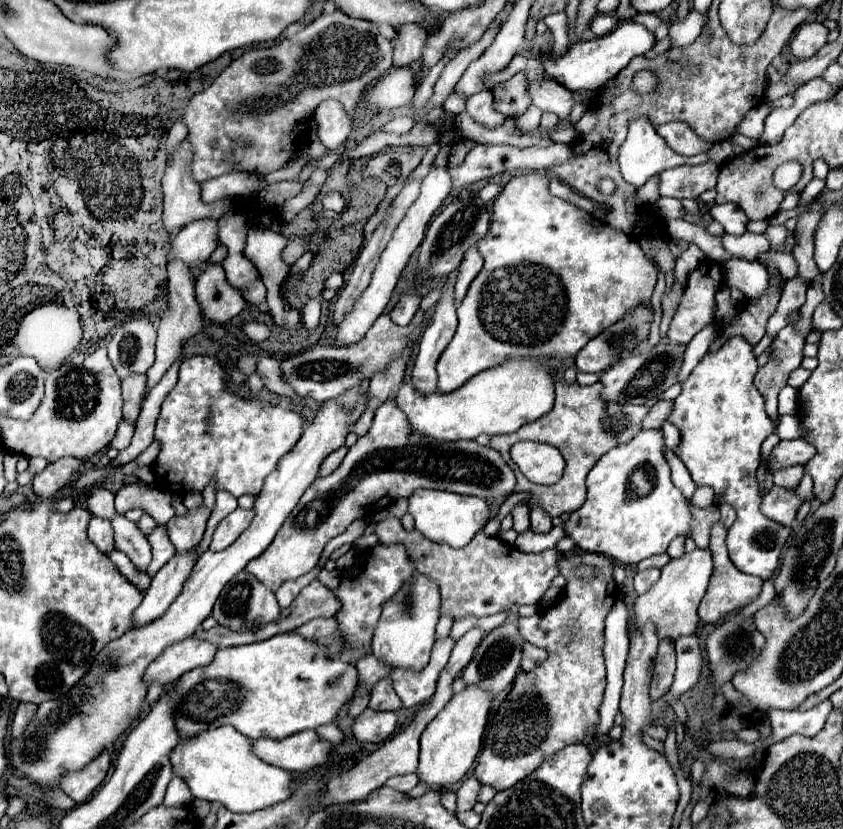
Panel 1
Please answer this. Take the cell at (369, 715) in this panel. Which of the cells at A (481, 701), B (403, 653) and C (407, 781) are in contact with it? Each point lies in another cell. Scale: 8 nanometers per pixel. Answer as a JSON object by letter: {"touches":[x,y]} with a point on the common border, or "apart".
{"A":"apart","B":"apart","C":"apart"}

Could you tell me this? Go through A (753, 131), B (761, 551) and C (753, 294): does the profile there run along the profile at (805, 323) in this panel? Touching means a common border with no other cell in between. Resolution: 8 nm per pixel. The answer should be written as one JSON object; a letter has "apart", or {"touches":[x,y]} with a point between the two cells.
{"A":"apart","B":{"touches":[761,395]},"C":"apart"}

